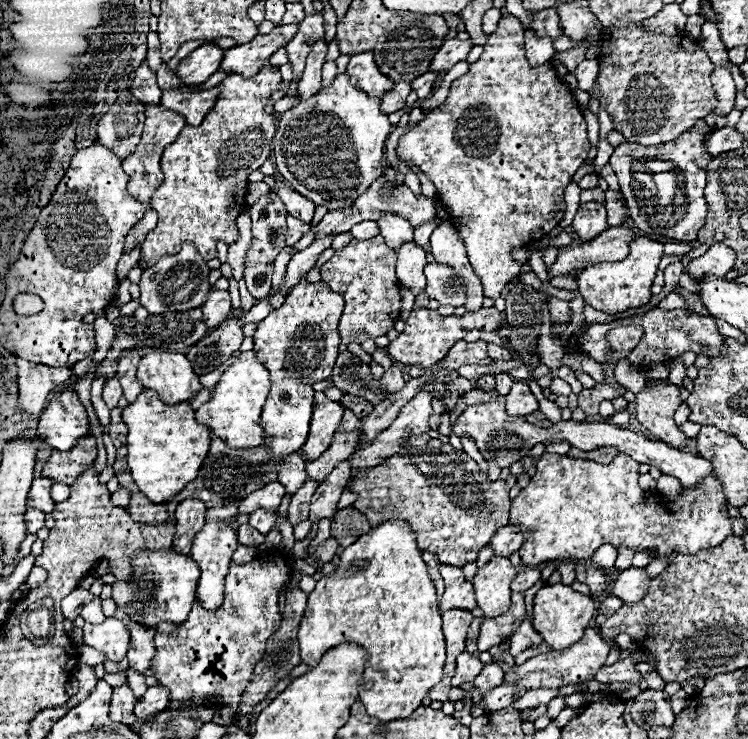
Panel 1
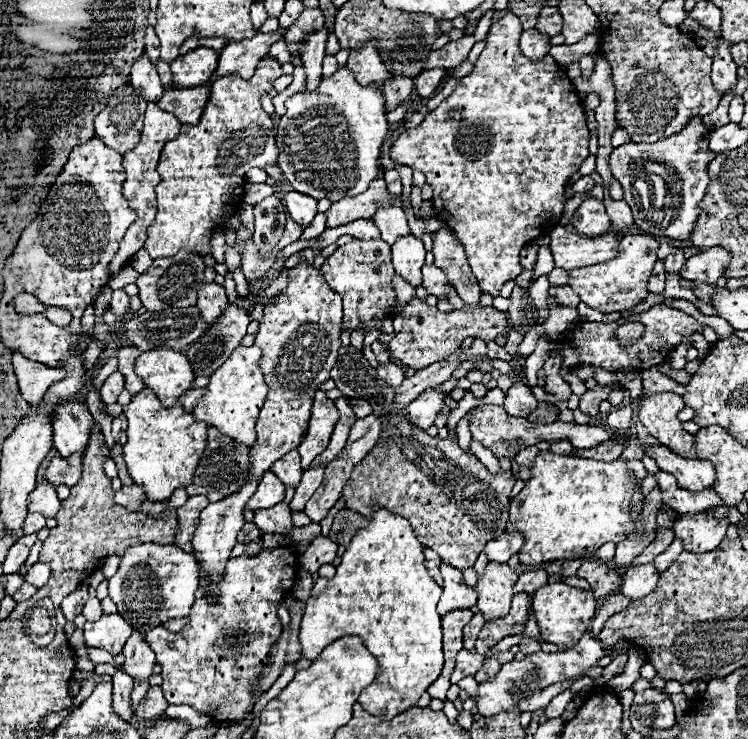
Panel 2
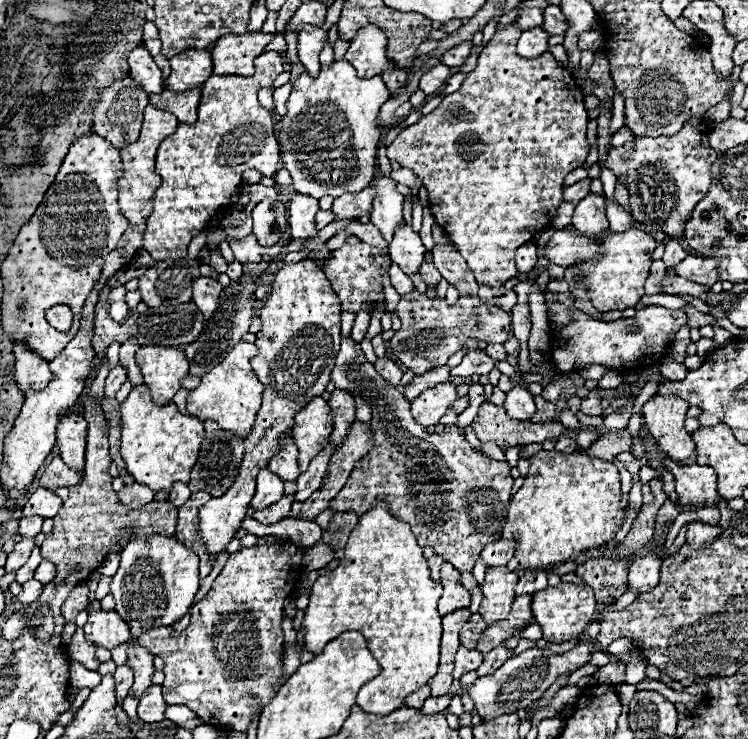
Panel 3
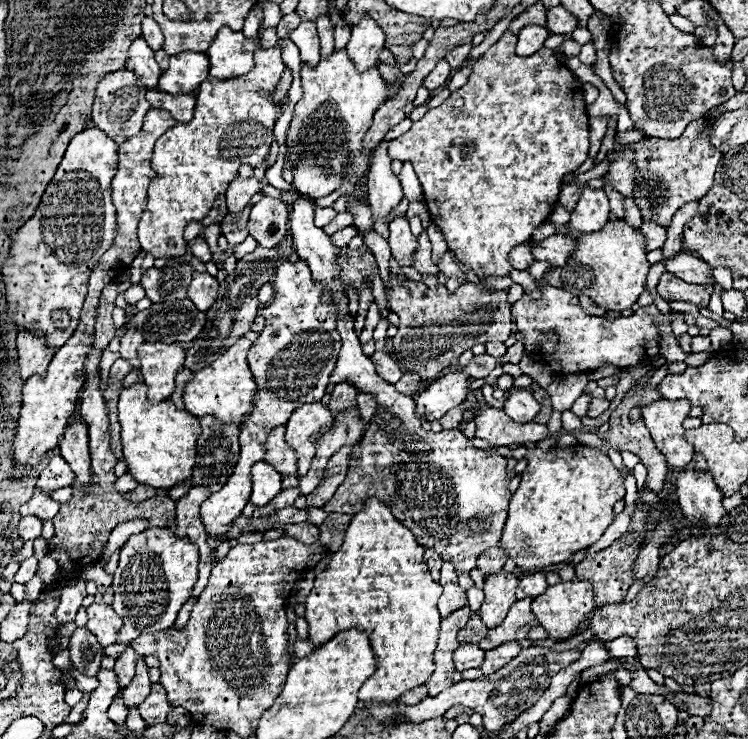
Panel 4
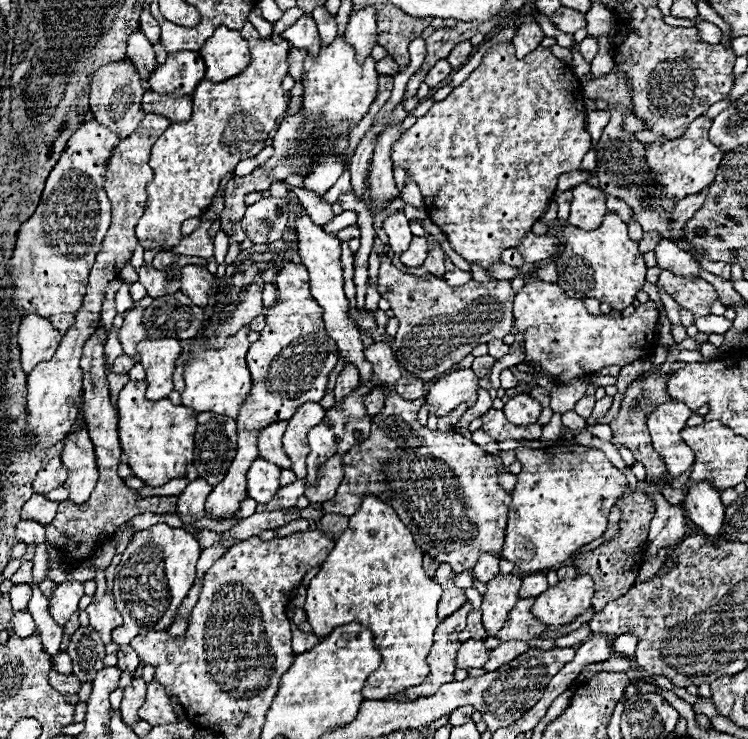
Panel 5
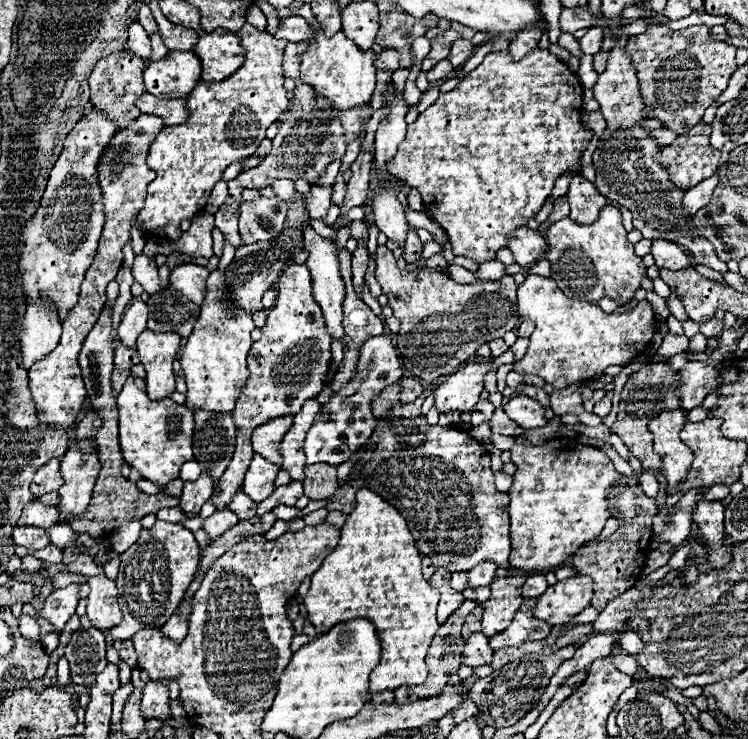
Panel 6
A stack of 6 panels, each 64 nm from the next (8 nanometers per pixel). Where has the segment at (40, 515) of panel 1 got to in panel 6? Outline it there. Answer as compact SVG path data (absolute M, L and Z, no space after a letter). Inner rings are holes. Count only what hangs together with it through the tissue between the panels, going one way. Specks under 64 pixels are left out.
M24 526L24 528L16 528L14 534L14 544L20 548L26 548L30 552L38 552L46 546L50 546L50 538L44 530L36 528L36 526Z

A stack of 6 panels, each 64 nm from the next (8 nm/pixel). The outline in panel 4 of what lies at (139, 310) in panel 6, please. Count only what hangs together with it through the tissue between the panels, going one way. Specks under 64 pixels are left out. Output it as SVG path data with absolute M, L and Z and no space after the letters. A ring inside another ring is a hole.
M128 326L124 336L120 338L120 356L128 358L134 368L140 368L138 354L136 354L136 348L140 346L140 342L144 342L144 336L136 326Z

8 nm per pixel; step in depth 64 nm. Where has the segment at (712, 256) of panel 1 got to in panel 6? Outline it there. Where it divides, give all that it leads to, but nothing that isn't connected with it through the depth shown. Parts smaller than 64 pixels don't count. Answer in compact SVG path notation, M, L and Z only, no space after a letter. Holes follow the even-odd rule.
M652 240L652 252L656 258L658 268L668 268L668 270L682 270L684 266L690 266L688 254L676 246L674 242L668 240Z

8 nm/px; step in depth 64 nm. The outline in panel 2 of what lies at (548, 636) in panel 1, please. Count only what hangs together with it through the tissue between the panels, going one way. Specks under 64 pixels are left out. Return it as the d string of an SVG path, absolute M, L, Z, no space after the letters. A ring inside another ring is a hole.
M556 582L536 590L536 594L532 596L532 610L536 614L542 640L558 646L574 646L588 630L590 620L596 614L596 598L590 590L580 590L566 586L564 582Z

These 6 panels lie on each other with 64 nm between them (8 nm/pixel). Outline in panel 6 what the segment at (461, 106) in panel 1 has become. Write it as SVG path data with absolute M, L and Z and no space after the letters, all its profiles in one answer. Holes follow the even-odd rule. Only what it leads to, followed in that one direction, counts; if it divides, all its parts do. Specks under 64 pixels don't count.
M536 48L524 57L519 62L514 62L508 54L508 50L504 52L492 52L486 56L486 60L472 72L468 72L464 76L464 80L450 92L446 94L440 94L438 100L424 112L420 112L418 120L408 124L408 132L406 132L406 140L398 146L398 152L392 160L388 160L386 168L392 176L398 176L402 178L408 186L416 188L420 194L422 194L422 200L424 200L424 210L446 230L450 242L452 242L452 250L454 254L458 256L466 256L466 258L472 258L474 262L482 264L482 262L488 262L488 260L494 260L496 252L500 248L506 246L506 240L508 240L508 234L520 226L526 226L526 220L528 218L534 218L536 212L544 206L546 198L550 196L552 188L554 188L554 182L570 168L576 164L578 156L586 150L592 134L590 132L584 132L582 126L580 126L580 112L582 112L582 84L580 84L580 78L576 72L570 70L570 66L562 60L558 60L554 54L550 54L548 49Z

